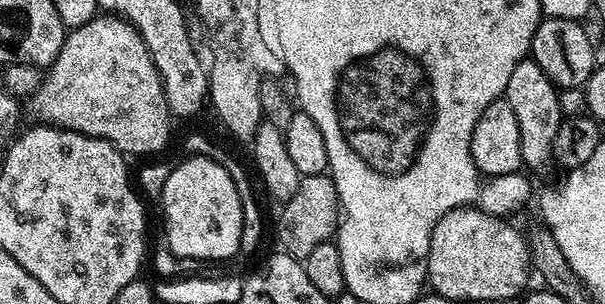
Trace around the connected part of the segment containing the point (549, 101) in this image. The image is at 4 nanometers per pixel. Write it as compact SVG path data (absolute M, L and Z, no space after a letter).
M519 62L517 68L513 68L513 76L509 76L505 97L509 108L513 108L513 116L517 116L517 128L521 132L521 156L526 169L539 170L547 161L552 161L557 128L565 117L564 111L559 111L558 93L560 91L555 83L548 80L536 62Z

